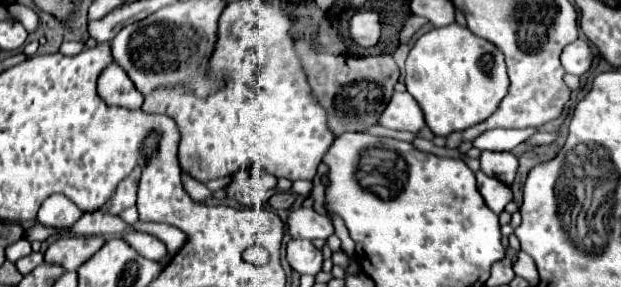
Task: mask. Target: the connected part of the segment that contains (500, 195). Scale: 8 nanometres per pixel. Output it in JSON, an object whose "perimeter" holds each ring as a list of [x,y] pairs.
{"perimeter":[[[477,171],[477,189],[479,193],[483,195],[487,207],[493,211],[493,213],[501,213],[505,209],[505,205],[513,199],[513,193],[511,193],[511,187],[503,185],[501,181],[493,179],[493,177],[487,177],[483,171]]]}

